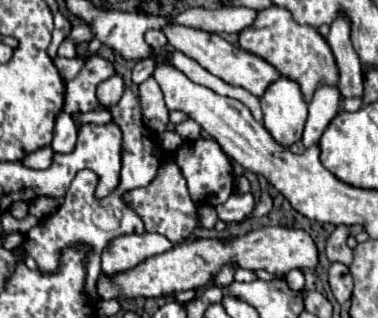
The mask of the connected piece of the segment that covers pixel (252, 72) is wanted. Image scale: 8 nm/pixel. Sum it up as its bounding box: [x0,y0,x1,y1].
[163,25,279,99]

